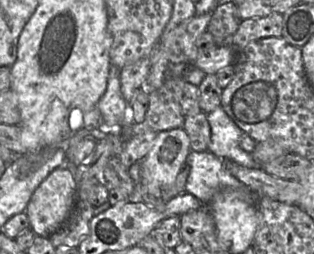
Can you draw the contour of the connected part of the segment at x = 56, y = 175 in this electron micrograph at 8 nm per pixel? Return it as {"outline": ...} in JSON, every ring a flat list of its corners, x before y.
{"outline":[[66,164,52,171,33,193,25,213,29,219,29,228,36,236,49,238,67,220,76,201,76,181,73,166]]}

